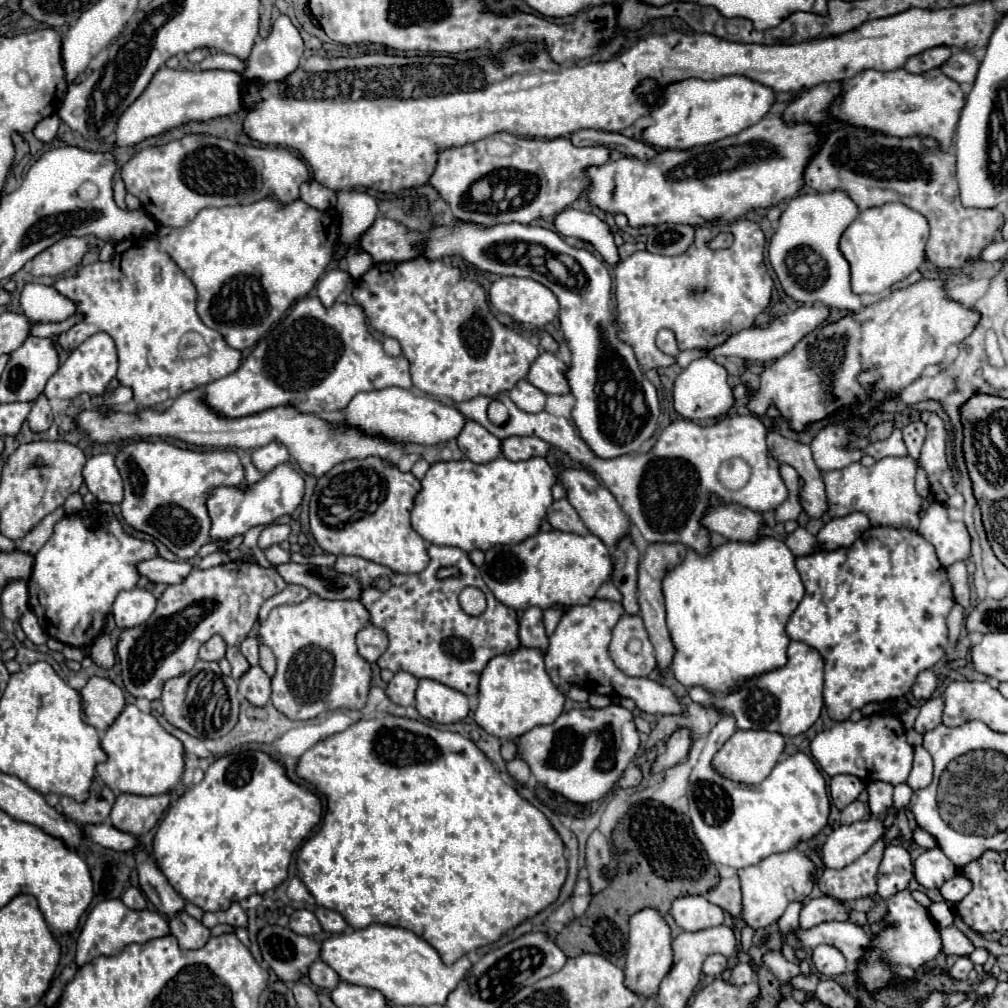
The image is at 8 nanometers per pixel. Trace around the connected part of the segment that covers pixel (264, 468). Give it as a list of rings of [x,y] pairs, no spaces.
[[[268,443],[264,447],[254,449],[252,453],[252,463],[262,475],[270,473],[274,467],[282,463],[288,463],[288,459],[290,459],[290,453],[282,443]]]

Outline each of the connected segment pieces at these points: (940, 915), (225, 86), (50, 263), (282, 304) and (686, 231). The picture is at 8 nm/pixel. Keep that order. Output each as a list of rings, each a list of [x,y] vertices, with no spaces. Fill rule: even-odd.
[[[934,903],[934,905],[928,907],[928,911],[930,911],[932,919],[934,919],[940,927],[948,927],[948,925],[952,925],[952,921],[954,921],[954,911],[952,911],[952,907],[950,907],[948,903]]]
[[[162,67],[152,77],[144,93],[120,115],[116,145],[134,147],[144,139],[158,137],[190,121],[210,121],[242,111],[242,79],[234,71],[180,71]]]
[[[64,237],[32,259],[30,273],[34,277],[62,275],[72,267],[76,267],[86,251],[88,243],[84,237]]]
[[[262,199],[250,205],[202,209],[186,227],[160,227],[156,239],[194,283],[202,323],[218,331],[230,347],[246,351],[292,303],[308,295],[326,271],[338,245],[338,219],[332,211],[322,213],[304,201],[280,205]]]
[[[658,225],[646,239],[646,249],[658,255],[682,255],[694,239],[692,225]]]

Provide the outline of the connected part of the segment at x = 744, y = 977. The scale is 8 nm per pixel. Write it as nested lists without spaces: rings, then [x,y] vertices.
[[[736,963],[734,969],[732,969],[730,983],[742,985],[742,983],[750,983],[750,979],[752,979],[752,967],[748,963]]]

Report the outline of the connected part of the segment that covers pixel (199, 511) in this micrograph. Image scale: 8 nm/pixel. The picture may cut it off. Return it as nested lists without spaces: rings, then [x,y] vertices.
[[[134,441],[126,447],[122,447],[120,453],[116,453],[116,467],[120,469],[120,475],[124,479],[124,501],[122,501],[122,515],[136,531],[144,531],[152,535],[154,539],[162,541],[172,553],[176,553],[180,559],[192,559],[200,551],[202,545],[214,543],[222,553],[228,553],[232,549],[242,547],[242,535],[232,537],[230,541],[220,541],[210,537],[210,515],[206,509],[206,499],[216,487],[238,487],[244,491],[244,467],[240,463],[240,457],[230,449],[214,449],[214,451],[190,451],[180,449],[174,445],[168,445],[166,441]]]

